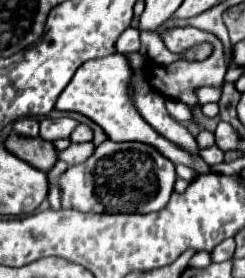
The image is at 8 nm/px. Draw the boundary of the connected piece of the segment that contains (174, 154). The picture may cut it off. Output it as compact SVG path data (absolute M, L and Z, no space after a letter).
M123 53L93 59L93 61L85 63L85 67L81 67L81 71L77 71L77 75L73 75L73 79L69 81L65 91L59 95L55 107L59 111L75 111L75 113L81 113L81 115L93 119L97 125L103 127L107 137L113 141L149 143L149 145L157 147L175 165L183 163L187 167L193 167L197 173L211 171L211 167L201 157L195 157L195 155L183 151L181 147L175 147L165 137L157 135L157 131L153 131L153 127L149 127L149 123L145 123L145 119L141 119L141 115L133 103L133 95L135 95L133 93L133 77L135 77L135 71L129 63L129 57Z

